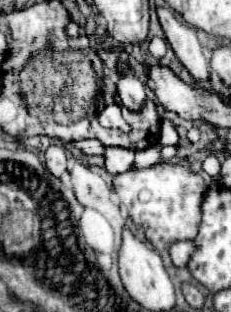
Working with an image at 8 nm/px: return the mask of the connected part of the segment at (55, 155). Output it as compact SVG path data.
M51 145L45 151L45 165L47 169L55 175L61 177L67 171L67 155L65 155L65 147L63 145Z

